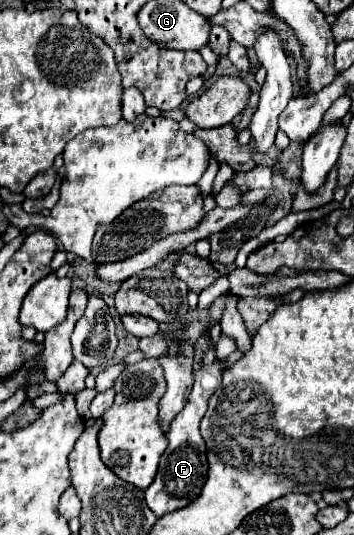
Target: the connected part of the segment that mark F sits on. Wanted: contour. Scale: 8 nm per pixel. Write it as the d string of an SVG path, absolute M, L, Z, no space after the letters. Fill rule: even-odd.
M215 361L213 365L201 365L199 373L193 375L195 385L189 393L189 401L185 405L185 409L175 417L175 423L171 423L169 431L167 431L167 439L169 445L161 457L159 463L159 471L155 475L155 481L149 485L149 489L145 491L145 501L149 505L149 509L157 515L163 517L171 511L177 511L181 507L187 507L189 503L193 503L207 479L207 471L209 471L209 463L207 463L207 449L205 449L205 441L199 433L199 421L207 411L207 399L211 393L215 393L215 389L221 383L221 363Z

